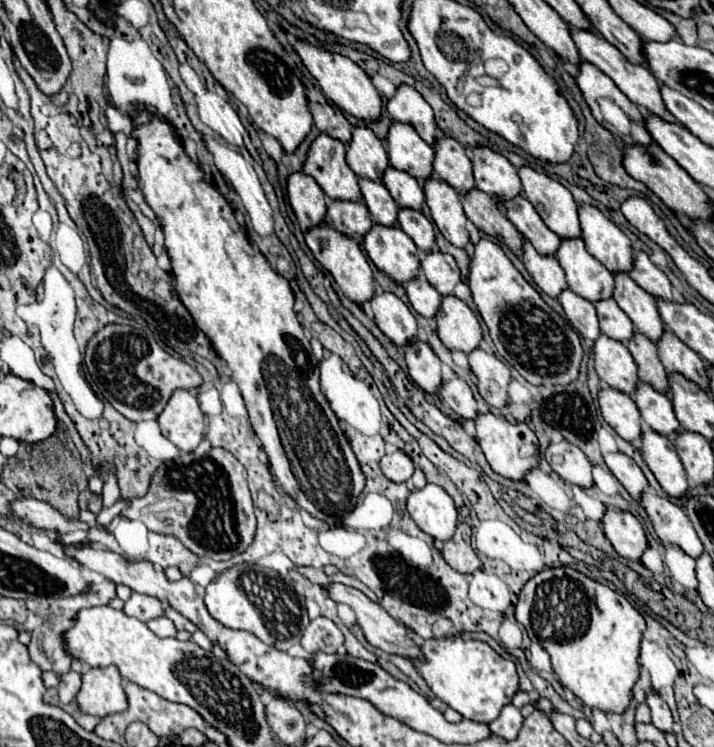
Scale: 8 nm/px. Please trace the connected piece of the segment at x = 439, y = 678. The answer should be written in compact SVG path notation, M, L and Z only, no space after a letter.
M431 638L421 644L425 652L425 662L415 662L419 674L425 678L429 688L447 706L457 710L463 718L489 724L493 722L501 708L511 704L513 696L519 692L519 676L515 662L499 656L487 642L463 640L463 638Z

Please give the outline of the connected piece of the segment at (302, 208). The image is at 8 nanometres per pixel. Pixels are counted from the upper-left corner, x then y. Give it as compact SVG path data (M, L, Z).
M303 172L291 174L287 190L289 190L289 202L303 232L323 224L327 214L325 194L311 176L305 176Z

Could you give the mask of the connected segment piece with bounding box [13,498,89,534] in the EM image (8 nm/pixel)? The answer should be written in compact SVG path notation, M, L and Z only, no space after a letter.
M23 498L13 502L13 512L21 516L25 522L29 522L35 528L47 528L47 530L59 530L59 532L75 532L75 530L89 530L85 522L69 520L63 514L59 514L49 504L35 500L35 498Z

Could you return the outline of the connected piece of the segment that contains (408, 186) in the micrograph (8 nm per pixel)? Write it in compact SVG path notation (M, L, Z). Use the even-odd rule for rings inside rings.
M389 166L385 170L383 184L389 190L389 194L393 196L393 200L401 208L421 210L425 194L423 194L423 188L419 186L419 182L413 176L409 176L407 172L401 172L401 170L395 170L395 168Z

